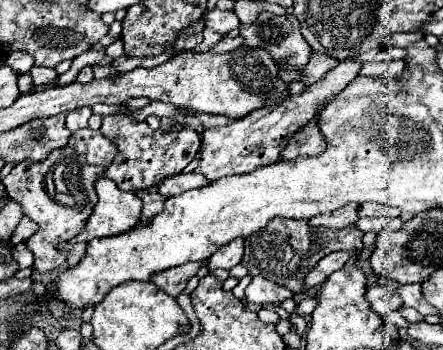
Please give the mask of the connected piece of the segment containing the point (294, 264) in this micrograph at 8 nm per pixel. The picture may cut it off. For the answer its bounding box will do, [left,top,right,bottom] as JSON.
[242,219,362,293]

